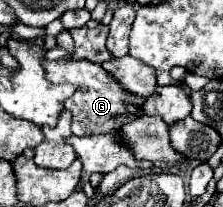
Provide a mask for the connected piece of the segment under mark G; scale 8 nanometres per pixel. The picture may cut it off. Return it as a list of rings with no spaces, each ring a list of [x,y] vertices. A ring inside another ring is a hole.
[[[43,57],[41,65],[45,67],[45,79],[49,79],[51,83],[73,83],[77,87],[77,91],[65,101],[65,109],[71,111],[71,115],[73,115],[73,125],[71,125],[73,135],[109,133],[121,121],[125,123],[125,117],[127,117],[125,101],[137,103],[137,105],[141,105],[145,101],[141,97],[121,91],[121,87],[115,83],[115,79],[109,73],[105,73],[105,69],[101,65],[95,65],[91,61],[83,61],[83,59],[81,61],[73,61],[73,59],[47,61]]]

